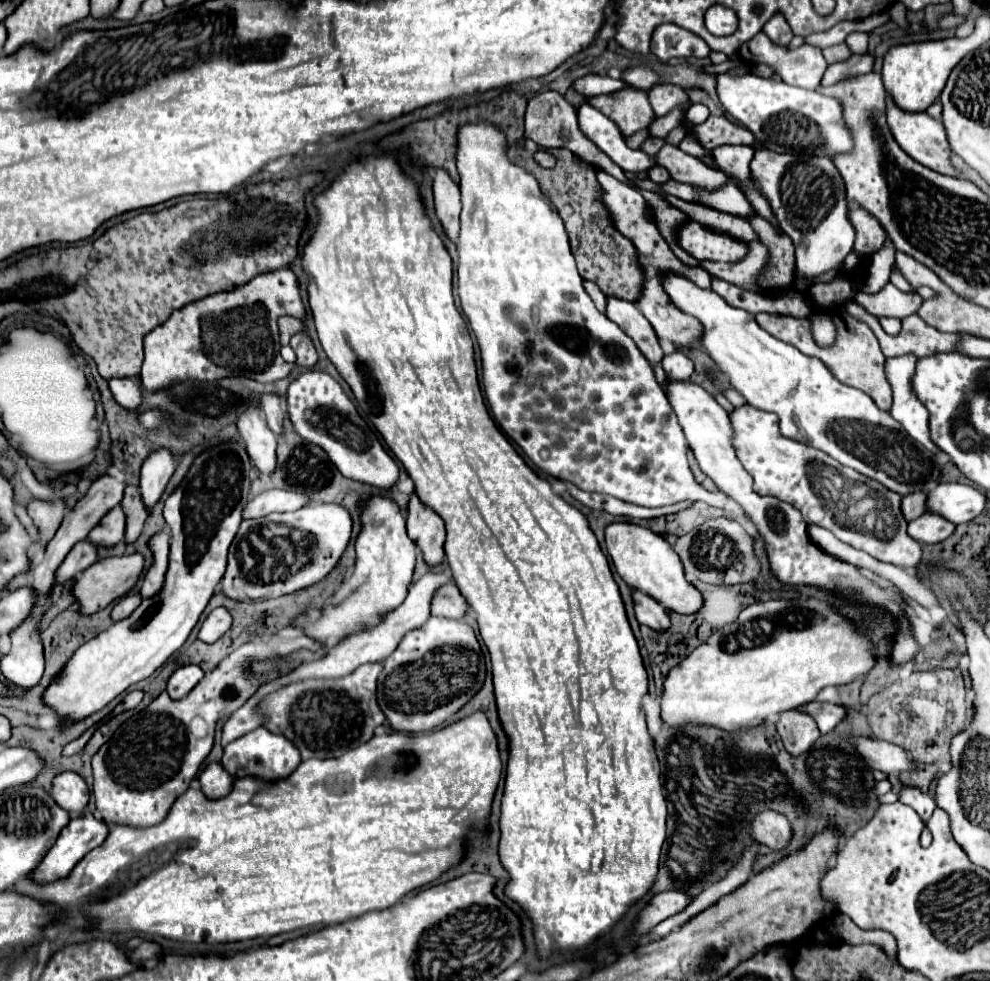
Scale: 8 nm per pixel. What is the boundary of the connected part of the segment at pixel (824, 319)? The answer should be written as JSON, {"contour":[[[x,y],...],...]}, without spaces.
{"contour":[[[813,313],[811,319],[813,319],[813,337],[815,337],[815,341],[823,347],[831,345],[833,339],[835,339],[835,327],[833,327],[831,319],[823,313]]]}

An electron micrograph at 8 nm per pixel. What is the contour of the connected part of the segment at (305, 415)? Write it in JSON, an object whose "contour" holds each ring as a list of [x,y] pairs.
{"contour":[[[301,371],[287,389],[287,411],[295,433],[303,441],[319,445],[345,477],[369,483],[383,491],[391,489],[399,479],[397,463],[385,451],[377,433],[363,421],[355,403],[327,371]]]}

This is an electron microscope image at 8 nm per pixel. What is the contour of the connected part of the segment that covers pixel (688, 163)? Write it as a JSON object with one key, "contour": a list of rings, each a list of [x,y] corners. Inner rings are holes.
{"contour":[[[665,145],[655,155],[655,161],[669,171],[671,179],[681,181],[681,183],[701,185],[701,187],[707,187],[707,189],[715,189],[715,187],[727,183],[727,177],[721,171],[709,169],[699,159],[683,153],[675,145]]]}

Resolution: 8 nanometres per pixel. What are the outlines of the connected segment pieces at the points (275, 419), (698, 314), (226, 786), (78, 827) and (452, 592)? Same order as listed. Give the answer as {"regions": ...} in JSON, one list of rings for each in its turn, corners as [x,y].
{"regions":[[[[263,393],[261,395],[261,407],[267,419],[267,425],[273,433],[281,433],[283,427],[283,417],[285,417],[285,409],[283,409],[283,401],[277,393]]],[[[661,271],[661,285],[677,309],[701,321],[703,335],[699,343],[717,369],[729,377],[733,389],[741,393],[749,405],[775,413],[785,437],[825,451],[841,465],[877,479],[899,495],[937,487],[941,469],[933,461],[933,453],[917,445],[867,393],[841,385],[823,361],[807,357],[793,345],[779,341],[761,329],[751,313],[731,307],[715,291],[697,287],[685,275]]],[[[209,763],[199,775],[201,791],[209,799],[225,797],[233,789],[233,777],[223,769],[221,763]]],[[[85,815],[81,819],[71,819],[69,825],[59,833],[55,845],[49,849],[49,853],[43,857],[43,861],[35,867],[35,871],[31,871],[27,877],[33,881],[33,883],[39,883],[39,885],[47,885],[47,883],[55,883],[63,877],[67,877],[71,873],[71,867],[75,867],[91,849],[99,847],[103,843],[103,839],[107,837],[109,833],[109,827],[95,819],[93,815]]],[[[455,583],[445,585],[443,589],[437,591],[433,605],[431,605],[431,615],[441,615],[449,619],[463,619],[469,609],[467,599],[461,595]]]]}

